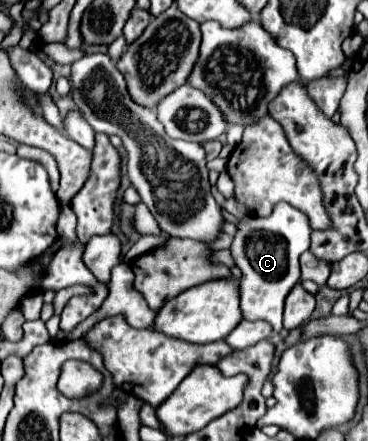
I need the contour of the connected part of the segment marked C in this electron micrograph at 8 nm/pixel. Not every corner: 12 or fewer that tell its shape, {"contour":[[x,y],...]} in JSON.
{"contour":[[287,203],[237,223],[245,319],[283,329],[309,219]]}

